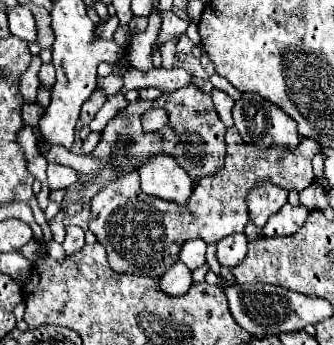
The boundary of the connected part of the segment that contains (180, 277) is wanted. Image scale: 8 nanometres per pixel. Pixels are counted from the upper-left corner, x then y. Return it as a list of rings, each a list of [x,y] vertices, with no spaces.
[[[181,261],[175,263],[171,269],[167,269],[159,279],[159,289],[171,297],[185,295],[189,287],[191,287],[191,271]]]

